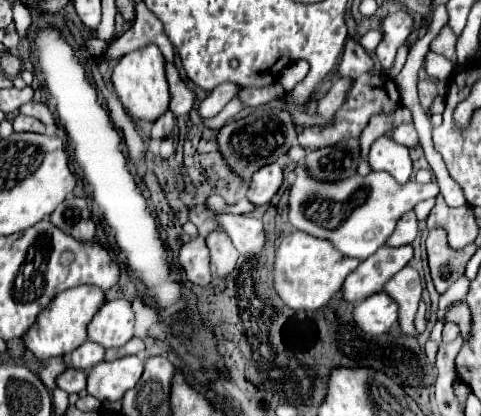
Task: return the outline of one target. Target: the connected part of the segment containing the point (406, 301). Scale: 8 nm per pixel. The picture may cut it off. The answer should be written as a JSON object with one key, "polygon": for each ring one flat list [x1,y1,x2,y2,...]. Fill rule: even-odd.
{"polygon":[[406,265,400,273,396,273,384,285,384,291,388,295,392,295,392,299,400,307,398,323,400,323,402,331,406,335,416,335,416,331,414,331,414,315,416,315,416,309,418,309,418,303,420,303,420,295,422,295,422,283,420,283,418,271,412,269,410,265]]}

